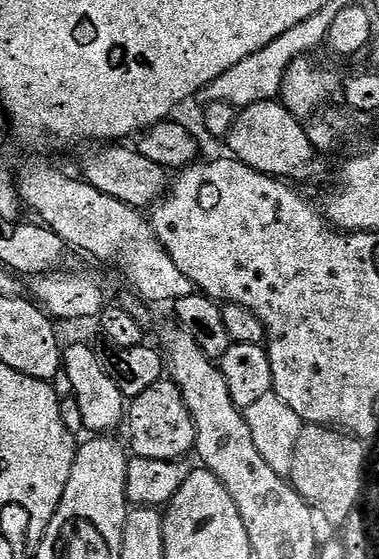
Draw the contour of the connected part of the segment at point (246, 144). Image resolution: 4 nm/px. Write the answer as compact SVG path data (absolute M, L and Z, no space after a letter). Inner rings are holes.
M264 100L240 109L235 126L231 126L229 131L227 143L233 151L230 152L232 159L251 166L251 170L276 176L278 180L298 182L325 172L325 164L321 161L324 159L308 140L306 125L277 100Z

